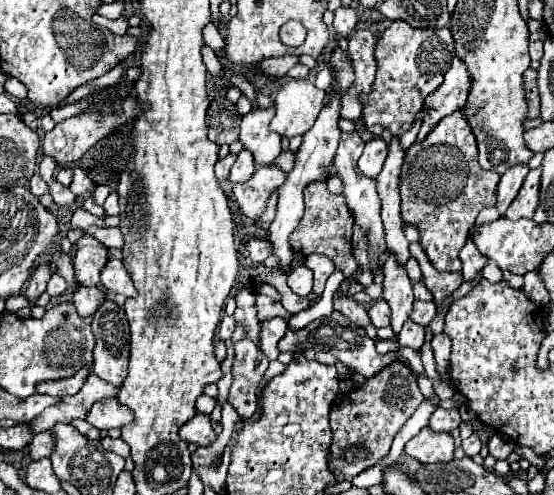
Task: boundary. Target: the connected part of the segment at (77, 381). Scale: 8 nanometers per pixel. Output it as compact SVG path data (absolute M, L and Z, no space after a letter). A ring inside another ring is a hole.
M85 366L83 370L79 370L75 376L71 378L63 378L63 380L51 380L51 382L39 382L37 384L37 394L47 394L47 396L57 396L57 398L65 398L65 396L73 396L79 392L79 388L83 386L83 382L89 376L89 366Z

